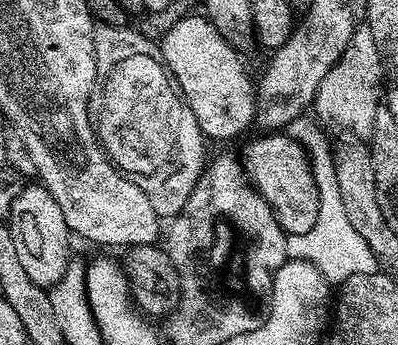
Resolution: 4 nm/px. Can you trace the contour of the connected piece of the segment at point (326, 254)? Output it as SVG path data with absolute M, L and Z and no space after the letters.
M318 168L315 173L317 187L321 190L323 204L319 207L319 219L315 219L315 227L303 235L289 235L285 239L285 251L290 258L309 261L324 275L330 283L340 283L356 273L372 273L378 268L378 254L359 235L359 231L351 225L347 217L347 207L343 207L343 199L337 190L337 178L332 172Z

